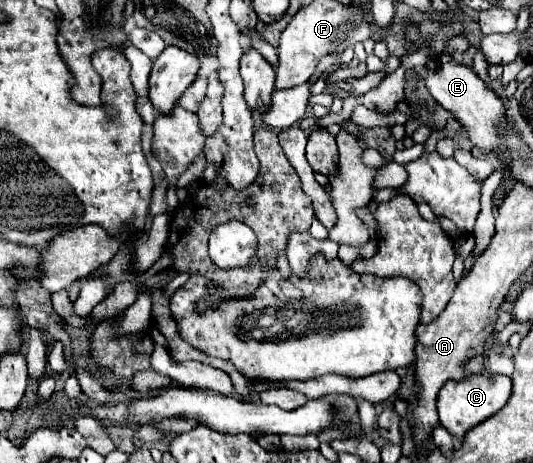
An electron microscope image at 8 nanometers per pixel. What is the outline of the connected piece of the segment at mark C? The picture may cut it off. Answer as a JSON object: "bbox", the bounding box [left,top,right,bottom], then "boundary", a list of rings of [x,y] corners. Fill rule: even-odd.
{"bbox":[438,372,512,440],"boundary":[[[480,372],[480,374],[470,374],[460,382],[446,382],[440,392],[438,392],[438,418],[440,424],[458,440],[464,438],[464,434],[496,414],[510,398],[512,390],[512,380],[508,376],[492,374],[492,372]]]}

